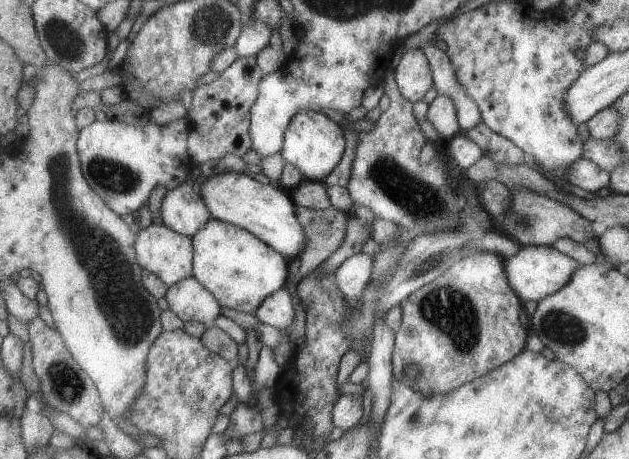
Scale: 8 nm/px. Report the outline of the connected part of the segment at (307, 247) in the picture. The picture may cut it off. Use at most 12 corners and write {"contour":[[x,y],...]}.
{"contour":[[294,207],[304,233],[297,282],[343,241],[351,212]]}

